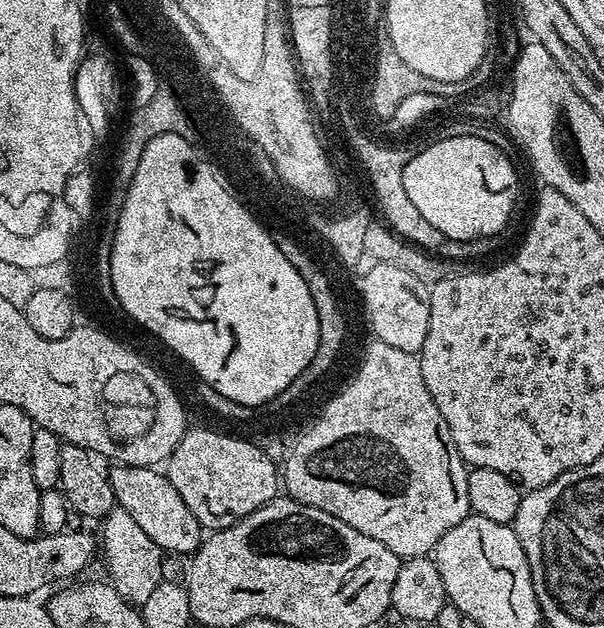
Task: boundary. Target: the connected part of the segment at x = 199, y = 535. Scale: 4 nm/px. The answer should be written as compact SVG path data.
M112 466L107 476L115 491L117 505L127 511L162 552L181 553L186 556L196 552L203 540L203 527L191 514L187 503L179 496L179 491L171 486L168 476L150 466Z

